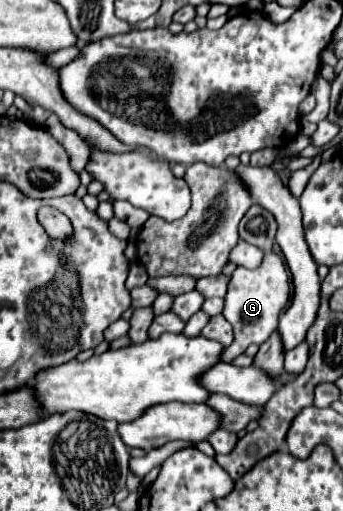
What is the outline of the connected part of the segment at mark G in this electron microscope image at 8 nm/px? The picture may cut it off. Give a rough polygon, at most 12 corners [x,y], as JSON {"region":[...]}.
{"region":[[264,254],[258,268],[238,266],[224,318],[234,342],[232,362],[278,328],[290,300],[282,258]]}

